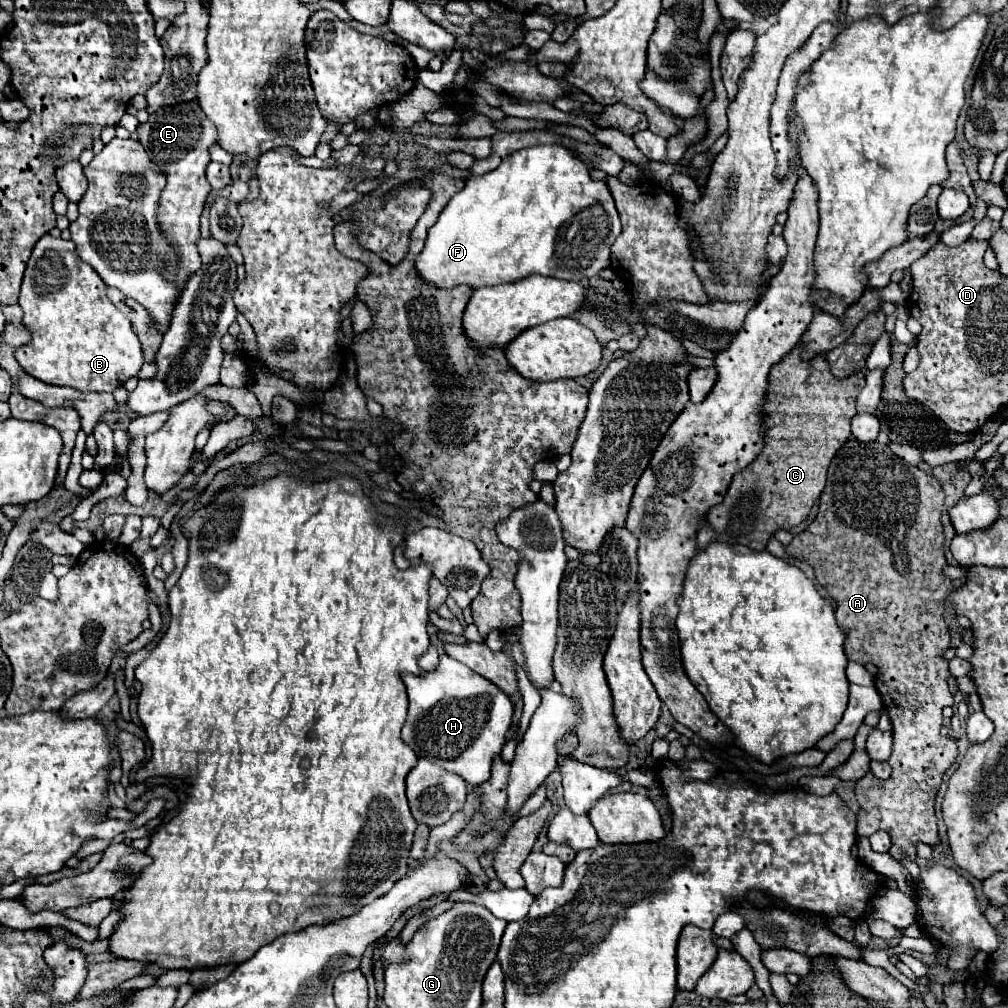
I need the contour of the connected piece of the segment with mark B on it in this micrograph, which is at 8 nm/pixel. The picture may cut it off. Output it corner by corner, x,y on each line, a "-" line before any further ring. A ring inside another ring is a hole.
49,233
43,235
25,269
19,305
23,309
23,323
31,331
31,343
15,351
15,359
31,377
51,383
65,385
77,391
95,391
95,393
113,393
127,379
137,377
143,367
143,351
139,339
131,327
131,321
107,299
107,286
94,269
87,263
81,263
75,253
75,245
65,239
55,239

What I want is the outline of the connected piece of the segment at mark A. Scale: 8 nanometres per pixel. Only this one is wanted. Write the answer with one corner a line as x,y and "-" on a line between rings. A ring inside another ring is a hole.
851,437
835,453
829,465
827,485
821,495
817,519
811,523
809,531
805,531
811,539
809,545
805,545
803,533
797,535
791,545
787,545
789,555
801,557
815,569
819,585
837,603
837,623
847,631
847,659
862,665
872,663
877,667
875,687
893,723
893,753
889,759
893,773
887,781
871,779
871,773
857,781
855,795
861,807
857,815
857,833
873,835
875,831
887,831
893,839
889,853
897,861
903,861
905,855
915,861
919,843
939,843
933,805
943,775
955,763
959,753
957,741
939,733
943,719
941,711
943,707
953,705
953,695
947,687
947,661
941,659
941,653
949,647
949,631
943,621
943,601
953,591
951,579
943,577
941,573
947,565
943,553
943,527
939,521
943,501
945,491
939,479
923,473
919,467
909,465
891,453
889,445
861,443

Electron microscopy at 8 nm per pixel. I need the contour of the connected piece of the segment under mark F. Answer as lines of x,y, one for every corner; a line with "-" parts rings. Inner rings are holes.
537,145
537,147
515,151
513,155
503,159
501,165
491,173
467,179
463,191
453,195
453,199
449,201
449,205
441,213
439,221
429,229
425,247
415,259
415,269
417,269
417,275
425,283
435,285
435,287
445,287
445,289
457,287
457,285
469,285
471,289
477,289
477,287
487,287
487,285
515,283
515,281
521,281
521,279
525,279
529,275
535,275
535,273
565,279
565,281
587,281
587,279
599,275
601,269
609,267
609,249
611,249
611,245
613,245
613,241
617,239
619,233
621,233
621,223
619,223
619,215
617,215
617,209
615,209
615,203
613,203
613,197
611,197
611,191
609,191
607,183
593,181
589,177
587,165
571,149
567,149
563,145
-
573,217
575,217
575,229
563,229
563,227
567,227
569,221
573,221

